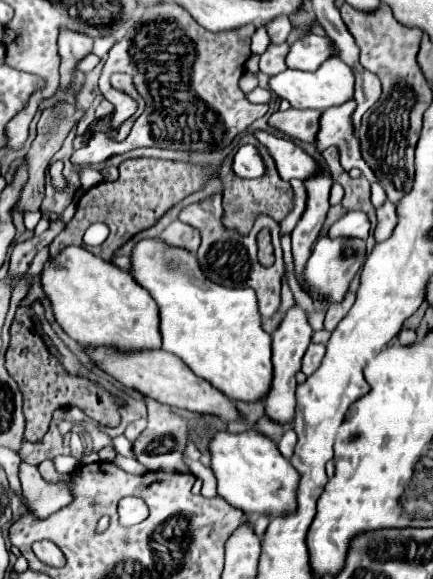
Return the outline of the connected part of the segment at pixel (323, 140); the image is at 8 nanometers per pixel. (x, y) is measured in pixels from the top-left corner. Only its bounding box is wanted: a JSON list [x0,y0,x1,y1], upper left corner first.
[316,99,376,181]

